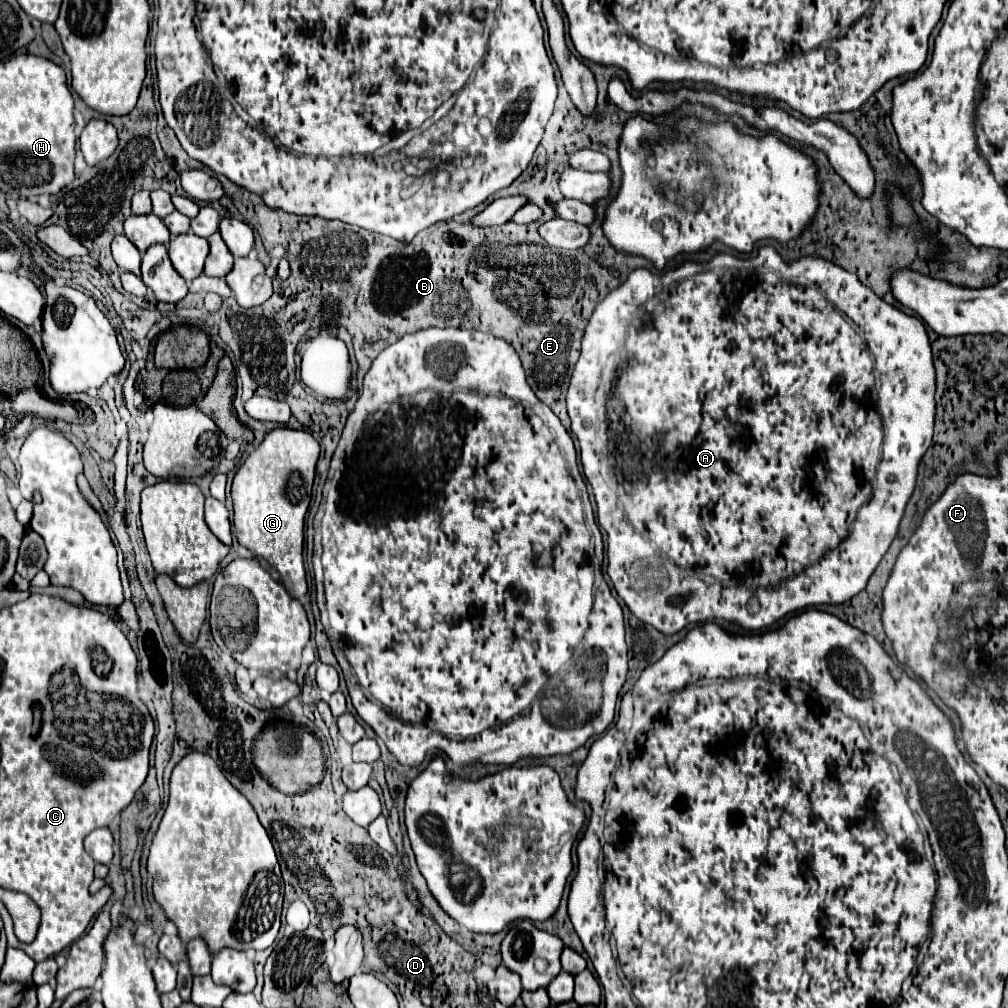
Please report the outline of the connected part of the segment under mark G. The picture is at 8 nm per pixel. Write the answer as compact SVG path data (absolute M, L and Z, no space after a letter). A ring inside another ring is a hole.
M279 427L267 433L263 443L255 451L251 451L251 455L235 473L231 487L233 507L235 507L235 535L239 543L247 547L255 557L263 557L269 565L273 565L279 571L287 593L291 593L291 597L295 599L301 599L307 593L305 567L303 567L303 525L305 525L305 513L311 503L317 459L319 459L319 443L313 439L311 433Z

